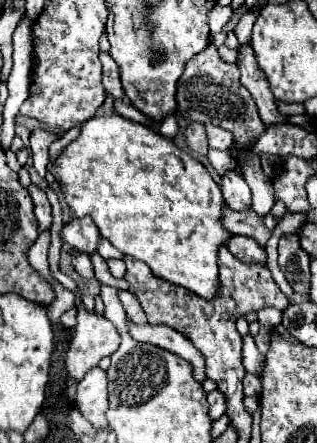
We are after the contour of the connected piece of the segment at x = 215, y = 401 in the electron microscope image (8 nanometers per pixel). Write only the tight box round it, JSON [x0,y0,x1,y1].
[207,391,225,421]

